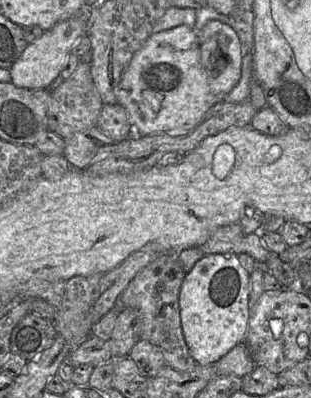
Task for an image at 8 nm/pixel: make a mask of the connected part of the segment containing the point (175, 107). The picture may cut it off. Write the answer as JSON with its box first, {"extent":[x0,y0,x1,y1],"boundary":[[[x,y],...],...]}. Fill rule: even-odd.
{"extent":[117,25,219,136],"boundary":[[[186,25],[153,32],[133,55],[117,90],[117,103],[125,109],[138,136],[186,135],[219,99],[211,91],[209,73],[201,64],[198,33]]]}

